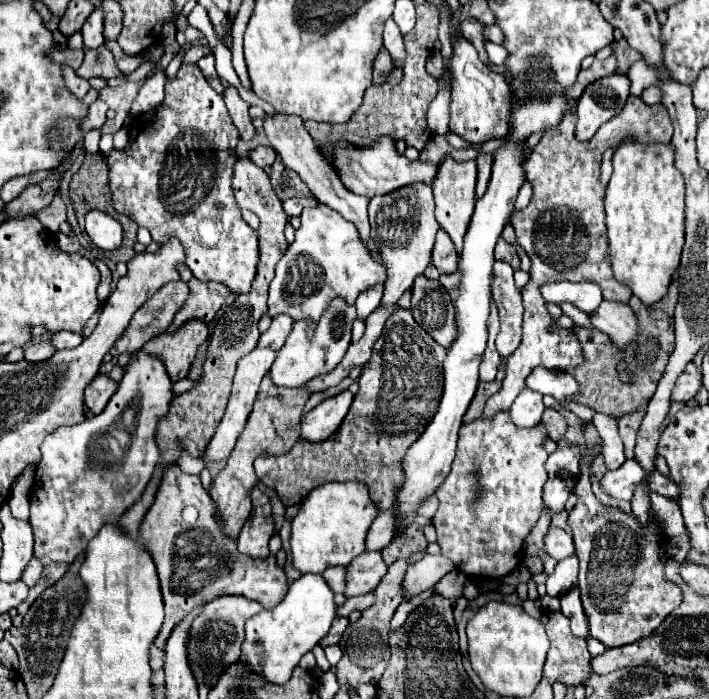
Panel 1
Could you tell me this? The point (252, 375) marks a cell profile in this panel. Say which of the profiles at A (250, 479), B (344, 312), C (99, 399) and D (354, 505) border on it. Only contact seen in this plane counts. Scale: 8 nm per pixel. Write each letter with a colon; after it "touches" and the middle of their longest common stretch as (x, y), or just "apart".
A: touches (246, 420)
B: touches (273, 361)
C: apart
D: apart

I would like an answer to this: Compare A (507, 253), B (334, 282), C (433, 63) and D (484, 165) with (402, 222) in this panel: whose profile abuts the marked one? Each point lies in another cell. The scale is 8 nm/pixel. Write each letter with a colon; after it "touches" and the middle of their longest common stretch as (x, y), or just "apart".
A: apart
B: touches (386, 274)
C: apart
D: apart

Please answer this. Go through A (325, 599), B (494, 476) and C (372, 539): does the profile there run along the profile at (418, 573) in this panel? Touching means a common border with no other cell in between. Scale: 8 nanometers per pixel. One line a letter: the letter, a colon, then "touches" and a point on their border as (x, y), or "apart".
A: apart
B: touches (448, 558)
C: apart

